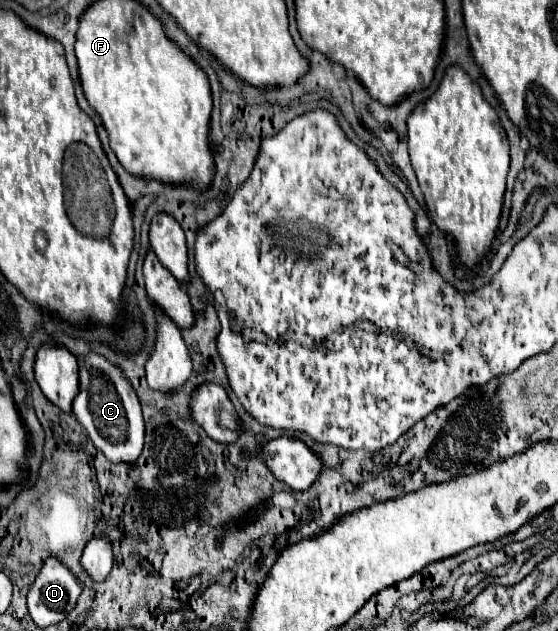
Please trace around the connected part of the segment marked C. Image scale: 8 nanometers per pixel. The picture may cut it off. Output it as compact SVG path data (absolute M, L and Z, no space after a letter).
M88 353L80 365L80 391L72 415L84 427L94 447L112 463L134 463L144 447L144 419L138 395L122 369L100 353Z

